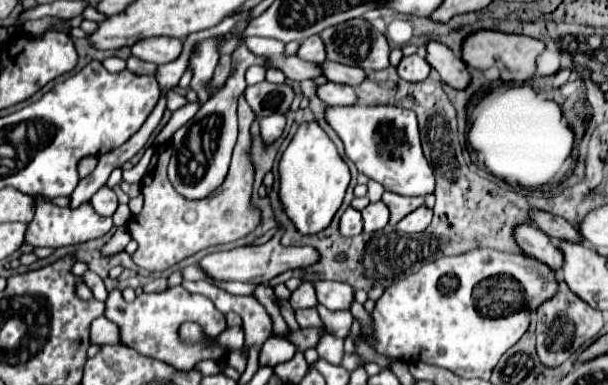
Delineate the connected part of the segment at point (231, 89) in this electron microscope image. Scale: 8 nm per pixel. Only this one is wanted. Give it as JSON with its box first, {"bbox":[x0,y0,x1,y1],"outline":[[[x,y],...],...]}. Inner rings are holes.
{"bbox":[168,38,268,200],"outline":[[[240,38],[238,48],[232,52],[232,72],[226,80],[226,84],[220,88],[220,92],[212,94],[208,98],[208,102],[198,110],[198,114],[186,122],[178,132],[174,132],[172,140],[172,158],[170,158],[170,166],[168,166],[168,178],[174,186],[174,190],[188,198],[188,200],[202,200],[208,198],[226,178],[228,174],[228,166],[230,166],[230,156],[236,144],[236,136],[238,136],[238,116],[236,116],[236,108],[238,108],[238,98],[246,88],[246,80],[244,74],[252,64],[261,64],[266,67],[268,64],[265,58],[257,57],[252,54],[246,46],[244,46],[244,38]],[[198,126],[200,128],[200,152],[202,156],[194,154],[190,150],[190,130]]]}

